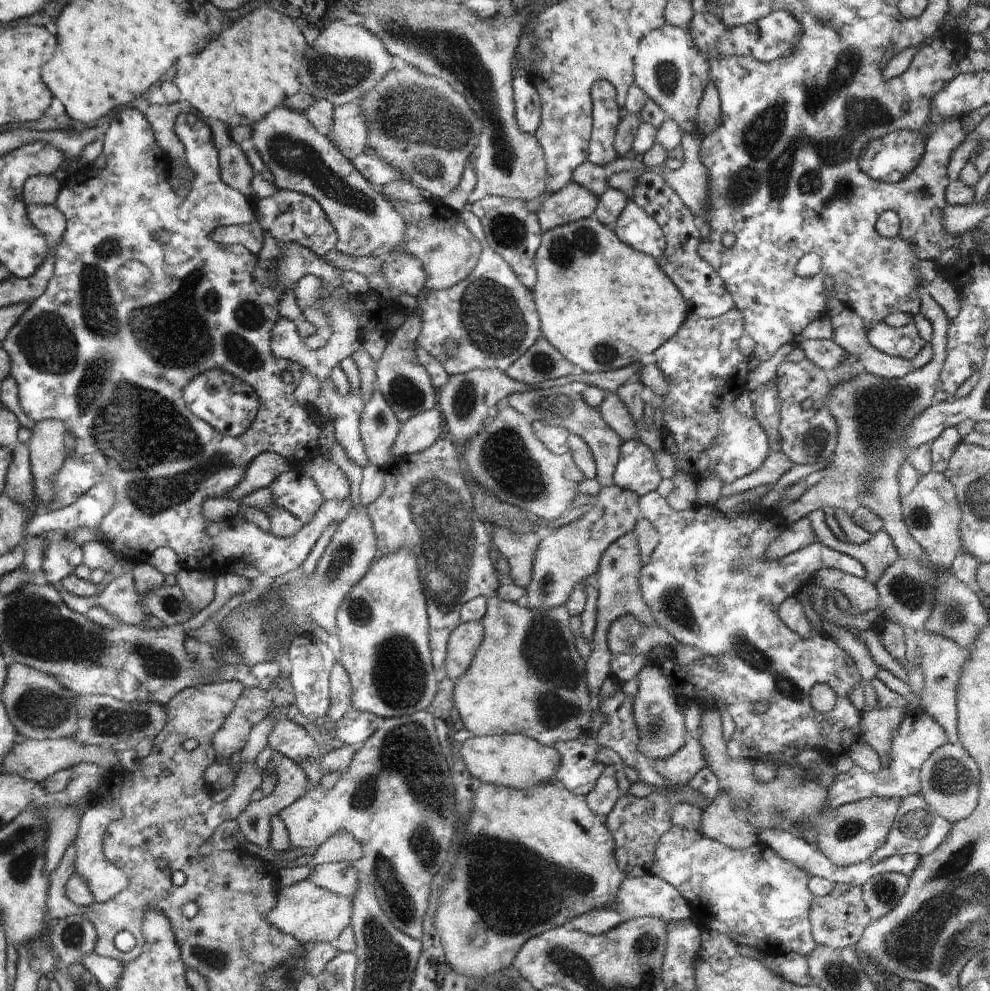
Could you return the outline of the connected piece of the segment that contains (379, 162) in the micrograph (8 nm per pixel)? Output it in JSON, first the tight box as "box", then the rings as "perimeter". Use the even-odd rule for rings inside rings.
{"box":[352,152,410,189],"perimeter":[[[366,152],[353,158],[352,163],[368,178],[370,184],[377,189],[385,184],[404,179],[410,181],[398,169],[384,162],[379,156],[371,155]]]}

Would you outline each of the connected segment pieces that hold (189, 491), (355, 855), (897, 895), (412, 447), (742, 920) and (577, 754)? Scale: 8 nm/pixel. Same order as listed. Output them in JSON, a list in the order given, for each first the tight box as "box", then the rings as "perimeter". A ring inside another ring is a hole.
[{"box":[3,108,429,586],"perimeter":[[[127,108],[111,119],[108,119],[104,127],[104,150],[101,152],[106,158],[106,167],[104,169],[94,170],[94,174],[88,174],[84,176],[84,180],[78,180],[78,184],[69,184],[63,182],[60,192],[55,198],[54,205],[64,215],[66,219],[66,228],[61,236],[61,239],[55,244],[53,250],[53,259],[55,262],[52,278],[48,281],[48,286],[42,296],[34,299],[28,308],[24,311],[24,314],[20,316],[18,322],[10,329],[7,337],[3,340],[3,349],[8,353],[11,360],[11,376],[16,380],[16,384],[19,392],[19,403],[21,410],[28,416],[30,420],[33,420],[35,424],[42,422],[42,420],[48,420],[48,418],[56,418],[56,420],[62,420],[66,425],[68,432],[72,433],[77,440],[75,449],[68,453],[65,457],[65,462],[61,468],[61,472],[55,479],[55,487],[57,488],[57,498],[55,502],[49,507],[52,509],[61,509],[70,506],[73,502],[76,502],[80,496],[86,494],[89,488],[92,488],[95,484],[105,482],[110,483],[115,490],[116,500],[110,509],[110,512],[102,519],[99,527],[93,531],[89,528],[75,528],[69,531],[55,531],[48,533],[47,538],[50,542],[45,549],[45,558],[42,560],[42,564],[39,567],[40,574],[48,582],[48,584],[56,586],[60,584],[67,576],[72,575],[73,570],[83,563],[83,550],[82,547],[90,541],[102,541],[104,544],[114,553],[120,560],[131,563],[145,562],[148,557],[158,547],[170,547],[176,554],[182,563],[182,567],[186,569],[191,568],[206,568],[206,572],[214,572],[214,562],[223,566],[224,569],[228,569],[232,565],[239,564],[254,564],[261,572],[267,572],[270,578],[278,578],[290,570],[296,570],[300,564],[302,564],[308,553],[312,550],[313,544],[317,541],[317,538],[324,532],[328,525],[335,525],[336,527],[348,516],[348,513],[353,507],[353,500],[348,495],[345,499],[325,500],[322,493],[317,489],[316,483],[313,478],[310,478],[306,473],[296,472],[296,470],[290,470],[288,472],[280,474],[278,478],[275,478],[268,487],[273,494],[273,500],[276,504],[288,512],[291,512],[299,521],[303,522],[302,528],[291,537],[277,537],[271,532],[264,532],[259,526],[256,526],[253,522],[247,521],[244,518],[240,518],[235,521],[224,520],[223,522],[212,522],[203,515],[202,503],[206,499],[221,499],[222,497],[228,497],[228,493],[245,478],[248,472],[249,464],[263,452],[272,451],[282,455],[286,459],[294,458],[296,456],[296,450],[302,450],[300,458],[304,458],[305,454],[308,454],[310,447],[317,444],[319,437],[319,430],[311,421],[310,417],[305,411],[305,405],[301,401],[297,400],[296,390],[298,383],[304,378],[304,366],[297,362],[275,357],[273,352],[270,352],[270,330],[273,330],[273,326],[277,323],[279,316],[279,302],[284,296],[285,292],[292,289],[295,291],[295,297],[297,305],[303,310],[305,308],[318,308],[326,306],[326,304],[335,305],[349,305],[350,309],[353,309],[355,313],[360,314],[362,318],[361,328],[365,328],[365,332],[374,332],[375,329],[381,330],[382,333],[390,338],[394,336],[394,332],[398,330],[398,327],[393,327],[393,319],[402,317],[402,300],[403,295],[408,295],[416,298],[416,294],[424,288],[424,284],[427,284],[429,274],[422,260],[414,253],[410,251],[400,251],[399,253],[390,254],[387,259],[384,260],[381,274],[384,276],[385,281],[388,282],[390,289],[389,296],[383,296],[380,291],[371,291],[366,295],[355,295],[350,292],[350,288],[344,288],[341,286],[341,272],[336,267],[332,266],[325,257],[319,257],[313,249],[306,248],[298,243],[289,243],[285,245],[285,248],[278,243],[275,238],[272,238],[268,233],[265,233],[265,239],[259,253],[250,252],[245,246],[242,245],[227,245],[222,246],[212,240],[211,232],[218,226],[222,225],[247,225],[248,223],[254,223],[257,220],[257,215],[254,213],[254,207],[248,203],[246,198],[241,192],[234,190],[231,186],[228,186],[222,179],[220,169],[218,170],[219,152],[215,147],[213,141],[213,134],[211,128],[207,125],[205,119],[199,114],[188,114],[182,112],[176,118],[174,122],[174,131],[178,136],[178,139],[184,145],[184,153],[187,163],[194,168],[194,178],[191,182],[192,189],[186,197],[178,196],[170,186],[168,186],[168,176],[171,176],[172,170],[172,158],[161,149],[159,144],[156,144],[157,140],[154,140],[154,133],[152,127],[147,118],[144,118],[138,109]],[[158,230],[167,230],[170,232],[170,241],[166,243],[160,242],[155,238]],[[130,260],[138,260],[142,264],[148,266],[149,272],[152,274],[150,280],[153,283],[154,288],[144,295],[142,298],[130,298],[125,296],[118,289],[118,281],[116,280],[116,270],[120,266],[124,265]],[[218,368],[225,373],[230,373],[246,384],[249,384],[259,396],[260,406],[257,415],[252,421],[251,427],[239,434],[237,437],[223,435],[218,432],[211,424],[208,424],[205,420],[194,415],[191,410],[186,406],[183,399],[183,388],[194,378],[201,374],[201,372],[208,371],[210,369]],[[282,372],[292,372],[293,381],[286,383],[282,381]]]},{"box":[311,831,363,865],"perimeter":[[[346,831],[335,832],[317,848],[311,863],[321,865],[324,863],[350,862],[363,857],[363,846]]]},{"box":[863,872,908,921],"perimeter":[[[889,872],[874,875],[863,884],[863,899],[872,921],[882,918],[899,903],[908,883],[905,874]]]},{"box":[392,409,444,458],"perimeter":[[[439,409],[425,410],[400,426],[392,445],[392,453],[395,458],[399,458],[422,452],[444,435],[441,411]]]},{"box":[651,825,817,957],"perimeter":[[[674,825],[658,841],[651,874],[671,884],[687,900],[693,922],[700,928],[726,932],[724,920],[728,910],[730,922],[726,924],[732,924],[732,934],[726,933],[737,946],[750,946],[766,955],[795,952],[805,957],[817,947],[809,922],[809,908],[814,898],[807,885],[809,874],[760,840],[742,850],[733,849],[704,836],[700,831]]]},{"box":[553,736,605,796],"perimeter":[[[591,736],[585,739],[560,739],[558,742],[554,743],[553,747],[561,756],[561,760],[555,772],[556,782],[566,787],[574,794],[586,796],[591,791],[591,788],[594,788],[598,777],[605,769],[605,764],[597,758],[597,752],[600,748],[598,741]]]}]

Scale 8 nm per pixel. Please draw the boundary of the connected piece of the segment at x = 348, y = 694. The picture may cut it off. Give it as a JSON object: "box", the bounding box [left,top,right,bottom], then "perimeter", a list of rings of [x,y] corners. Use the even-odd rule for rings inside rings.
{"box":[329,660,353,722],"perimeter":[[[338,660],[329,676],[329,722],[342,719],[350,710],[353,710],[353,684],[349,673]]]}

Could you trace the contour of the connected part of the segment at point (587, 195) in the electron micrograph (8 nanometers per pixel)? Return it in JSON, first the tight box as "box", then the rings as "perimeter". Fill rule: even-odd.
{"box":[536,181,599,231],"perimeter":[[[570,181],[560,190],[550,193],[536,208],[543,231],[569,222],[594,216],[599,199],[587,188]]]}

